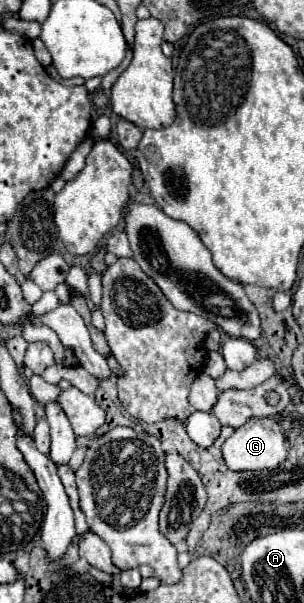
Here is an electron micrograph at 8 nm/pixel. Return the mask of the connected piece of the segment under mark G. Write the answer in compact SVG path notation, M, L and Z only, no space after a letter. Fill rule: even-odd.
M252 417L224 441L222 455L224 455L226 465L232 471L266 471L266 469L276 469L280 463L284 463L286 453L288 453L284 441L286 441L286 435L282 433L280 425L274 419L270 419L270 417L264 417L264 419Z

